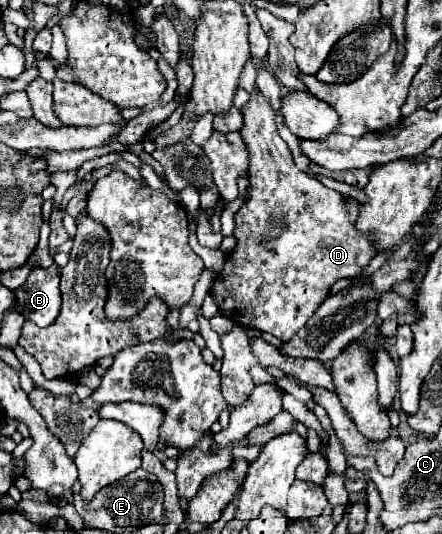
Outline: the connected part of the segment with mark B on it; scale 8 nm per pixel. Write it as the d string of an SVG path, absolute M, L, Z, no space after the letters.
M32 269L26 283L22 287L16 289L16 299L18 299L18 313L22 313L26 317L26 321L36 323L38 327L48 327L56 321L58 313L60 313L60 305L62 305L62 295L58 289L60 283L60 271L58 269Z

